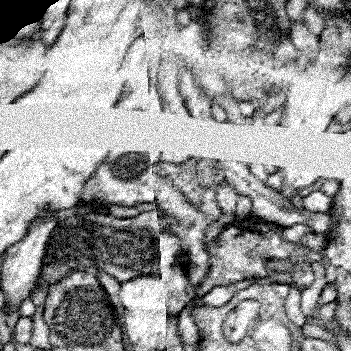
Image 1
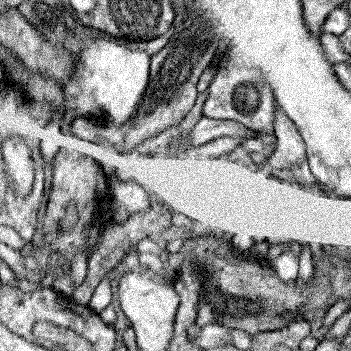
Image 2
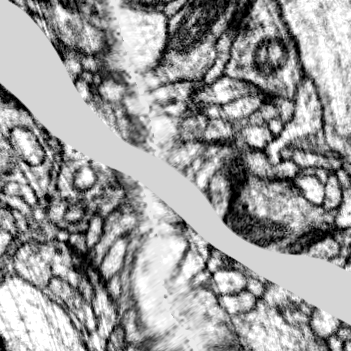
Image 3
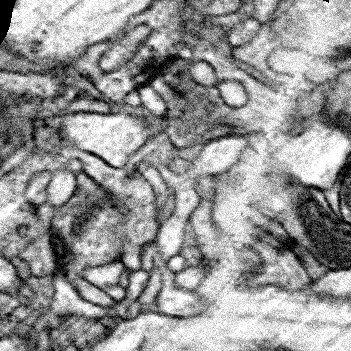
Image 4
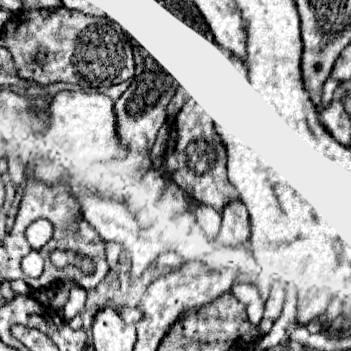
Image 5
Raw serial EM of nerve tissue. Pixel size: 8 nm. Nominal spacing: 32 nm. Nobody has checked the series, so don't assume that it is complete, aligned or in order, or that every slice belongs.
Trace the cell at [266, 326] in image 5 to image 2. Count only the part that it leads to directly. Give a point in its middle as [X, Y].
[307, 266]

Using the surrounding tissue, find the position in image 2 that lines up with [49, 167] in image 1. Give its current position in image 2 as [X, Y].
[260, 22]

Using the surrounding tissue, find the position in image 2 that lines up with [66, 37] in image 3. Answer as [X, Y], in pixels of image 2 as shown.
[36, 68]

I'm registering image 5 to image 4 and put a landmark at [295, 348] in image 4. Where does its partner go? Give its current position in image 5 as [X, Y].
[299, 49]

